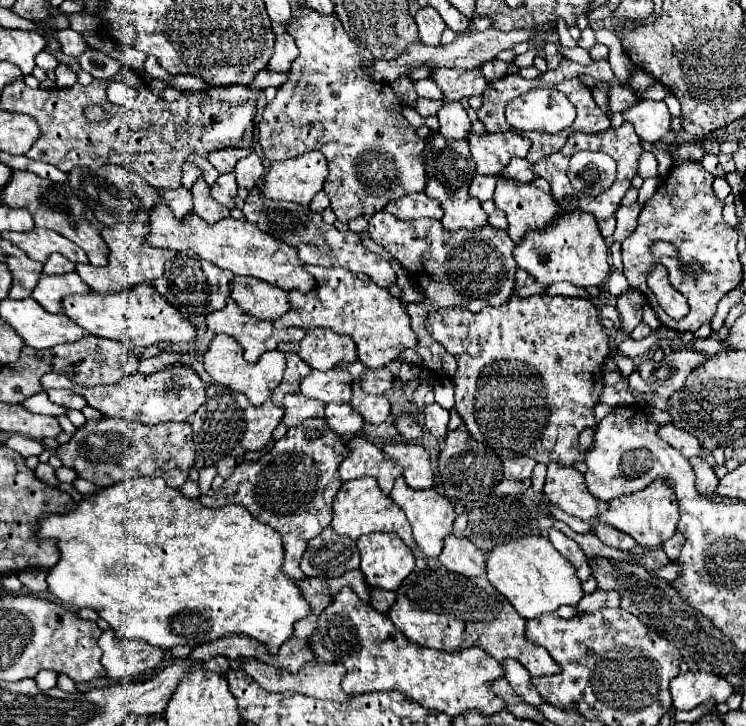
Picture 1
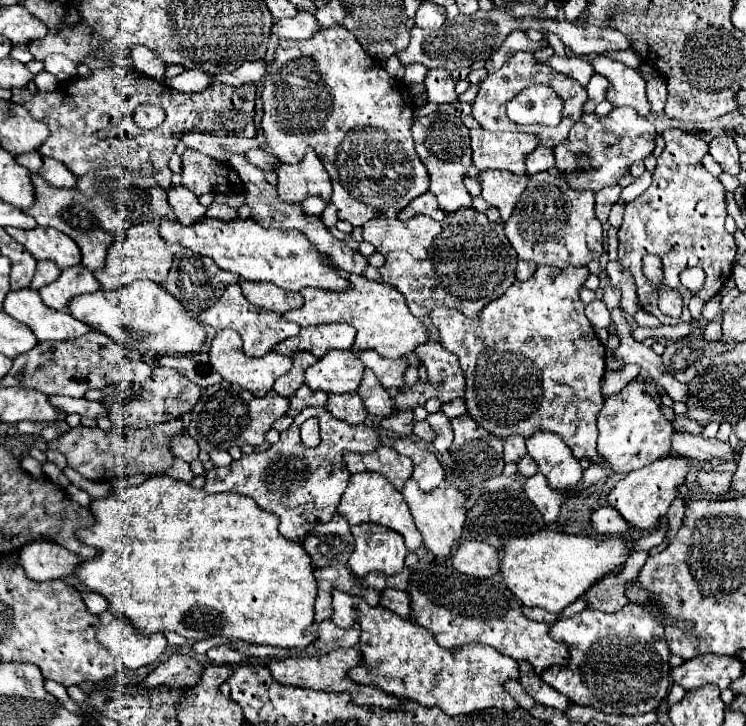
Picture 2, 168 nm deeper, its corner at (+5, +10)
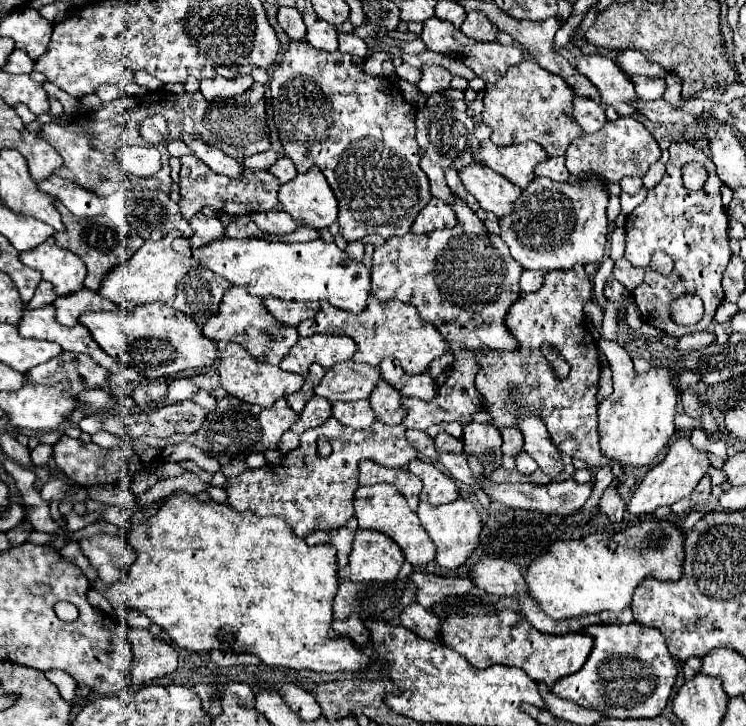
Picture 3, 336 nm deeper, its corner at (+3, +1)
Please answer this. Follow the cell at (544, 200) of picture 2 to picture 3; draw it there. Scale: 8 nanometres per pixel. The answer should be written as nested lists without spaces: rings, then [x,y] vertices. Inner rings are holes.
[[[535,177],[533,183],[515,201],[515,209],[509,217],[499,221],[501,239],[511,249],[523,269],[565,271],[577,263],[601,263],[607,243],[607,191],[603,183],[577,181],[577,183],[555,183],[547,177]]]

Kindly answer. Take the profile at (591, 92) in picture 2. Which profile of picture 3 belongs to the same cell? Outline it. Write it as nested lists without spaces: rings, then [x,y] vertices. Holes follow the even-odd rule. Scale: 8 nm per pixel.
[[[575,97],[573,103],[575,103],[573,117],[585,133],[593,133],[593,131],[601,129],[601,125],[607,123],[605,109],[601,109],[601,105],[591,101],[589,97]]]

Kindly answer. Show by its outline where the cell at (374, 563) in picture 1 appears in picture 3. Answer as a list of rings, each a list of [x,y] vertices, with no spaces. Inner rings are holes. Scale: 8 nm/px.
[[[357,531],[353,551],[349,555],[349,579],[361,581],[393,581],[405,563],[401,547],[379,531]]]

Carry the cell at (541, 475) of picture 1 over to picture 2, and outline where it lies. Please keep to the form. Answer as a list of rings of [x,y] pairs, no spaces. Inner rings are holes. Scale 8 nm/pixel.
[[[525,454],[525,456],[517,462],[517,468],[519,468],[519,474],[523,474],[523,476],[533,476],[533,474],[537,472],[537,464],[535,464],[535,460],[531,460],[529,454]]]

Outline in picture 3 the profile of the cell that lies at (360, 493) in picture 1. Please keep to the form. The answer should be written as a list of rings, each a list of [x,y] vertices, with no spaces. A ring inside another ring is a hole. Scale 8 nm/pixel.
[[[377,483],[371,487],[359,487],[355,491],[353,507],[355,507],[355,517],[359,521],[359,529],[373,529],[389,535],[403,549],[403,555],[411,565],[427,565],[429,561],[435,559],[433,543],[429,541],[427,533],[421,529],[417,513],[409,509],[407,501],[401,497],[397,489],[393,489],[393,485]]]

